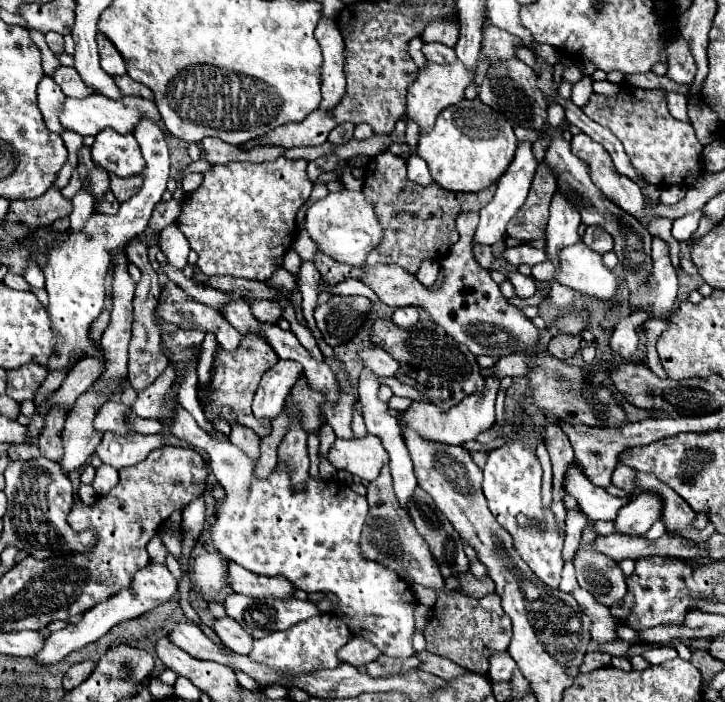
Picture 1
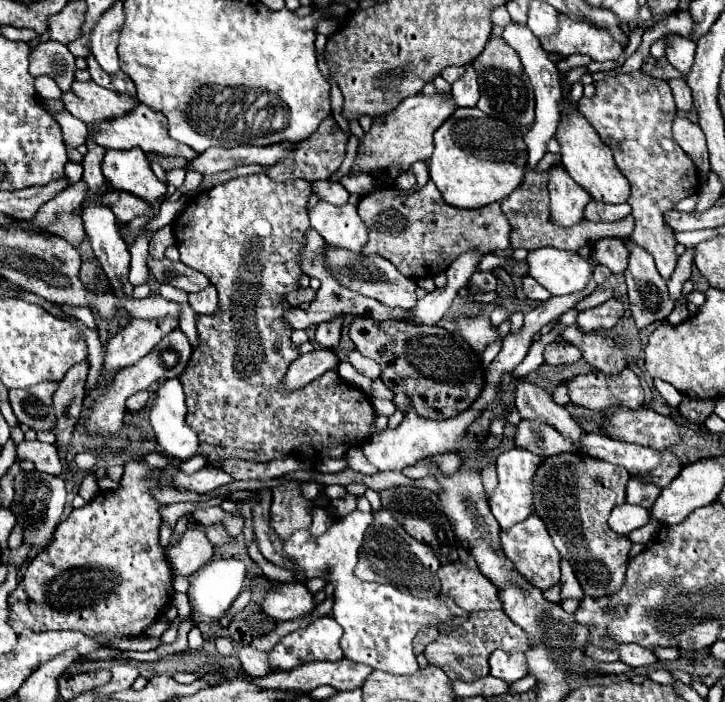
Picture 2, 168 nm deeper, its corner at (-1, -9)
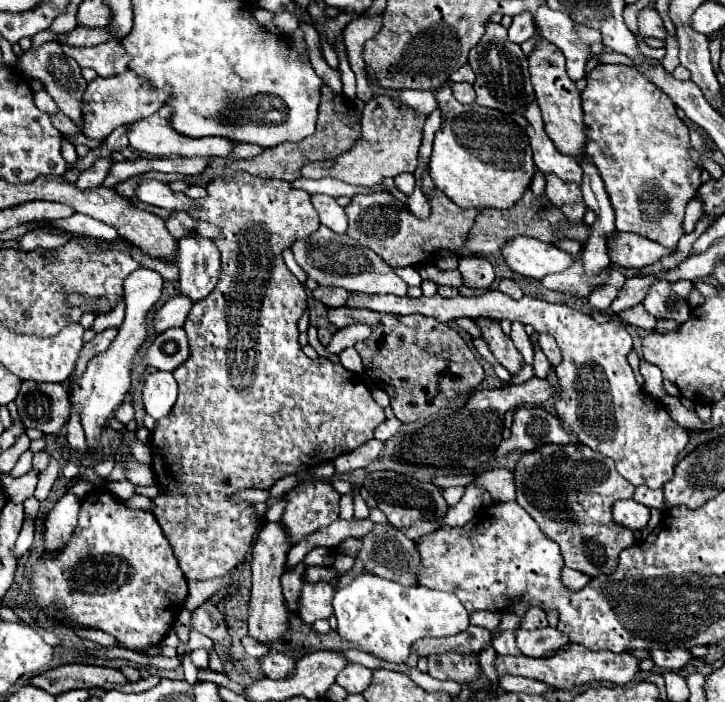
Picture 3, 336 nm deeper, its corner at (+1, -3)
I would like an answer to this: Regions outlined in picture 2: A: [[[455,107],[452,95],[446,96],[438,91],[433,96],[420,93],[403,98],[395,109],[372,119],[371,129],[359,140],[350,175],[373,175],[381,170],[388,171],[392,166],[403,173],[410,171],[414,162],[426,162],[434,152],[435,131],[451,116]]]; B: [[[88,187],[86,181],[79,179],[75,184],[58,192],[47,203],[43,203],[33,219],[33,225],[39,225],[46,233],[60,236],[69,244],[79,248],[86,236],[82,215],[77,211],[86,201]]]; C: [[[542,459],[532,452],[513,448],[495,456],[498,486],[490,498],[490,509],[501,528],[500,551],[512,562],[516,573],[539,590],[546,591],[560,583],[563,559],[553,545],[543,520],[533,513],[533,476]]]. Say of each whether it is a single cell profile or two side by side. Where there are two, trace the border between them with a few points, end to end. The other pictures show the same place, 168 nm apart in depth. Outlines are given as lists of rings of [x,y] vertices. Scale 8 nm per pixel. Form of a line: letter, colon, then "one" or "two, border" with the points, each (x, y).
A: one
B: one
C: two, border (532, 513), (508, 528), (501, 529)

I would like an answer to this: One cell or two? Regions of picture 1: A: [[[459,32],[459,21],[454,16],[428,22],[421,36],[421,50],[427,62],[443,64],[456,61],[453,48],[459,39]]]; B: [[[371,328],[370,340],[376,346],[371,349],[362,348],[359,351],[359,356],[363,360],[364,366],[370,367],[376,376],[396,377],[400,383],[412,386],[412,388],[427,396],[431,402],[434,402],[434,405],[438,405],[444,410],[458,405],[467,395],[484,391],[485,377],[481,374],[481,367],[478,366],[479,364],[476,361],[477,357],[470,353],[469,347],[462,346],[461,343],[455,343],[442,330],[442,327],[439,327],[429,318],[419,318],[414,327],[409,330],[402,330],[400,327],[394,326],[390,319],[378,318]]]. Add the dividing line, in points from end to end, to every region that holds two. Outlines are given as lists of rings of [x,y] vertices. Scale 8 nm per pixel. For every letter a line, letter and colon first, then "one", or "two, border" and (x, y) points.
A: two, border (423, 43), (437, 41), (452, 48)
B: two, border (376, 346), (383, 352), (388, 353), (400, 365), (396, 376)

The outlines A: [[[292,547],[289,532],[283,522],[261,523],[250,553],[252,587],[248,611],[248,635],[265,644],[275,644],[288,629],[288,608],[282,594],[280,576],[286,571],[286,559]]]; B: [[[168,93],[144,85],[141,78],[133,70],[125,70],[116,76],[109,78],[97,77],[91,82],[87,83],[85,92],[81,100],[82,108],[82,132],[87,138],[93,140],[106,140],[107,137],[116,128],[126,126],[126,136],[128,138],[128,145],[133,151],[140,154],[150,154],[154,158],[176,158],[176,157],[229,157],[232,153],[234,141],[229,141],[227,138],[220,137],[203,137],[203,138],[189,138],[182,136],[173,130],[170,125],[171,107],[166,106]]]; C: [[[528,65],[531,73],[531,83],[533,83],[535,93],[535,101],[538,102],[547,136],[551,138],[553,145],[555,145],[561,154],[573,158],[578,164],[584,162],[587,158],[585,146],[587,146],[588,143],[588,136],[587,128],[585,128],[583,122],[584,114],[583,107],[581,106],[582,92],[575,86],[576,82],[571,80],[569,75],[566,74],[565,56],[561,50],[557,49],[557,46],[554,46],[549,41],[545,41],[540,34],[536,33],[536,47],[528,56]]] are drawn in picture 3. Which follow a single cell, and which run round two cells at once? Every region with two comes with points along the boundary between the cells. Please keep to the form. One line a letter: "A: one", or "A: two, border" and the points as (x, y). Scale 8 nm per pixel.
A: one
B: two, border (165, 105), (161, 105), (148, 116), (125, 125)
C: one

